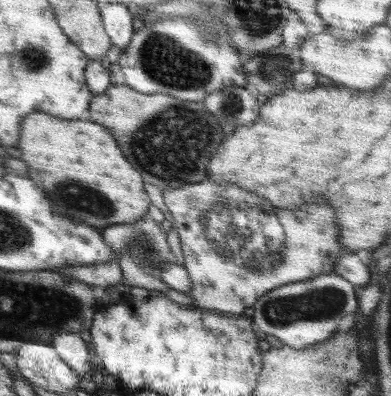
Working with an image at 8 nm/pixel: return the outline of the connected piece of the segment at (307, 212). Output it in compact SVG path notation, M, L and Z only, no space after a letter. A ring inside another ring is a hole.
M208 179L162 191L162 194L164 204L174 218L173 227L178 232L184 253L184 266L192 280L189 296L194 307L240 317L246 308L251 307L260 296L272 289L298 280L308 280L312 276L320 276L320 273L332 273L338 256L345 252L340 250L340 230L334 224L336 210L328 204L276 210L272 204L268 204L268 200L260 198L254 192L242 190L236 184L214 184L214 181ZM256 204L260 204L262 208L270 208L280 218L286 236L282 232L278 218L272 212L256 208Z

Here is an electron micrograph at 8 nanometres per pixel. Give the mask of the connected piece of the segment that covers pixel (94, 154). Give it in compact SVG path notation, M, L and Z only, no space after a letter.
M32 114L24 120L19 144L22 160L28 162L28 176L44 184L59 212L98 228L132 224L148 215L150 198L144 192L142 176L130 166L116 140L102 124L88 120L64 120L46 114Z

